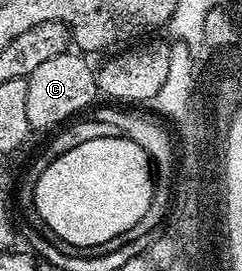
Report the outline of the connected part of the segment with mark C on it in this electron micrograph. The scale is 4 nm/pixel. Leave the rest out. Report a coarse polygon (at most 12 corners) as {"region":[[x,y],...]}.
{"region":[[57,55],[26,76],[35,132],[57,128],[99,98],[95,68]]}

